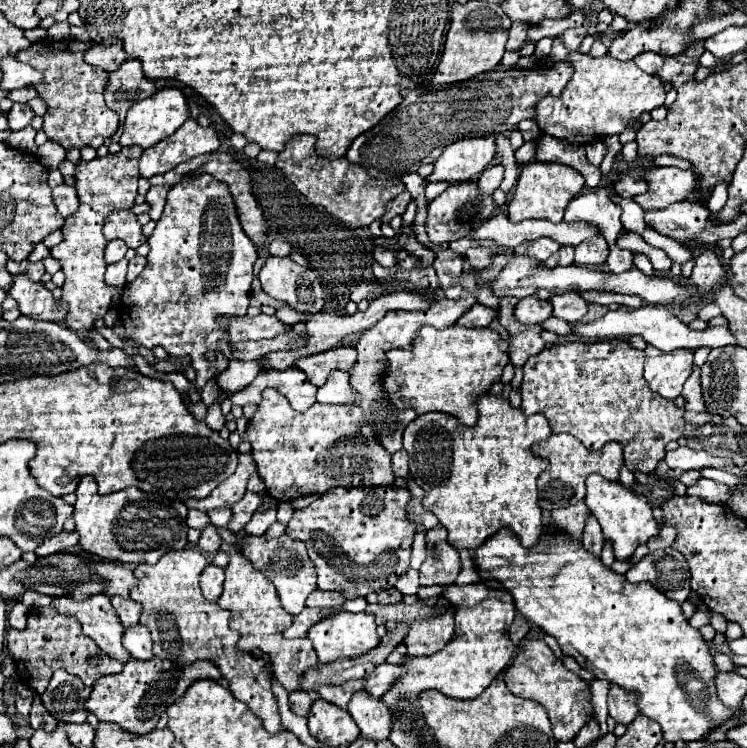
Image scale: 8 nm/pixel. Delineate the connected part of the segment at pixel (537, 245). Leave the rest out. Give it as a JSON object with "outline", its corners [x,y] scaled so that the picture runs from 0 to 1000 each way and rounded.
{"outline":[[[723,318],[715,324],[704,324],[701,329],[693,329],[688,334],[688,340],[707,340],[707,342],[715,342],[720,348],[731,348],[734,342],[747,337],[747,332],[750,332],[747,324],[739,324],[736,318]]]}

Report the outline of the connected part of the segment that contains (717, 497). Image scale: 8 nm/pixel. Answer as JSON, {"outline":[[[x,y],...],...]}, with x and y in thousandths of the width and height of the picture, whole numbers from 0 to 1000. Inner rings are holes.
{"outline":[[[940,639],[929,650],[924,650],[921,663],[932,663],[932,666],[948,671],[948,674],[964,674],[964,676],[969,676],[977,666],[975,652],[969,647],[959,647],[959,644],[945,642],[945,639]]]}

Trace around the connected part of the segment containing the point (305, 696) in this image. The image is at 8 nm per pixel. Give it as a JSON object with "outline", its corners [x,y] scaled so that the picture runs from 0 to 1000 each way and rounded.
{"outline":[[[407,922],[388,925],[388,949],[399,957],[412,957],[420,936],[423,936],[423,928],[418,928],[418,925],[407,925]]]}

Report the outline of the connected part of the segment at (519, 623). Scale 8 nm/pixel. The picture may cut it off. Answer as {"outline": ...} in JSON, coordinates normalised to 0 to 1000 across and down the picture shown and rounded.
{"outline":[[[693,821],[693,824],[691,824],[691,829],[688,829],[688,832],[685,832],[685,837],[683,837],[683,856],[685,856],[688,861],[693,861],[693,858],[707,848],[707,842],[710,842],[707,832]]]}

